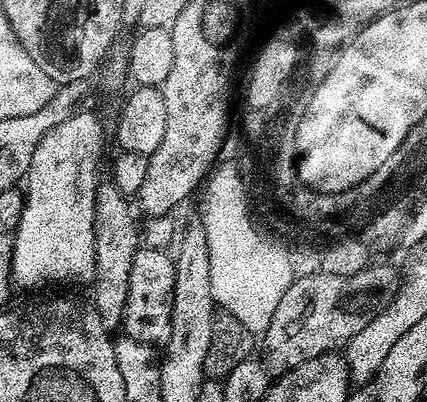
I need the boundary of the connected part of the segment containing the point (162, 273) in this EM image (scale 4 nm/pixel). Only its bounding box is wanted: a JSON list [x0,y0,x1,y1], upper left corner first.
[121,246,176,346]

